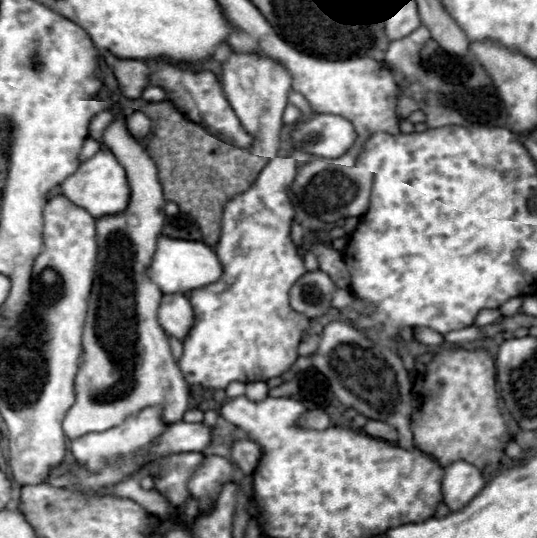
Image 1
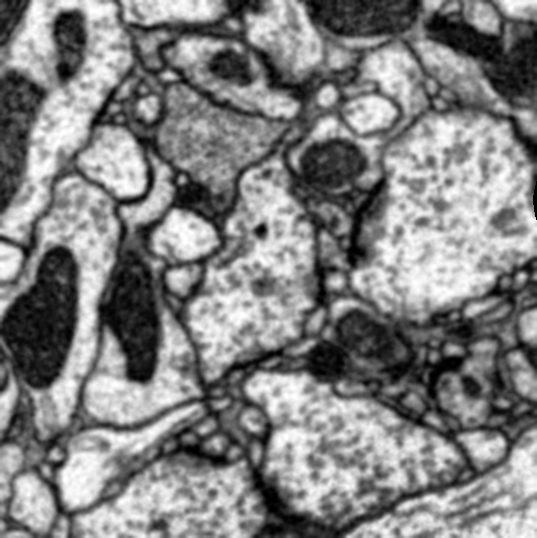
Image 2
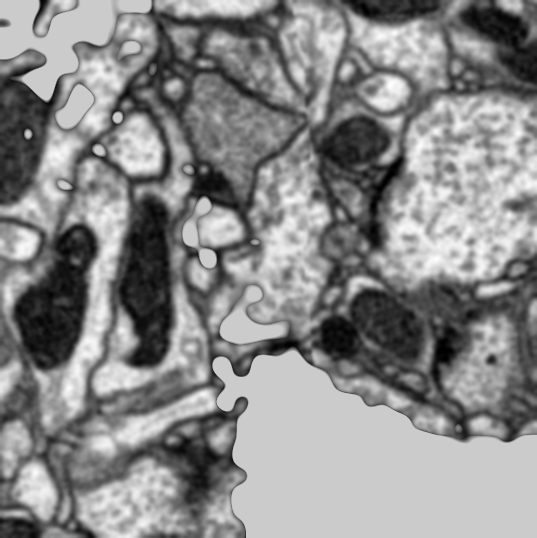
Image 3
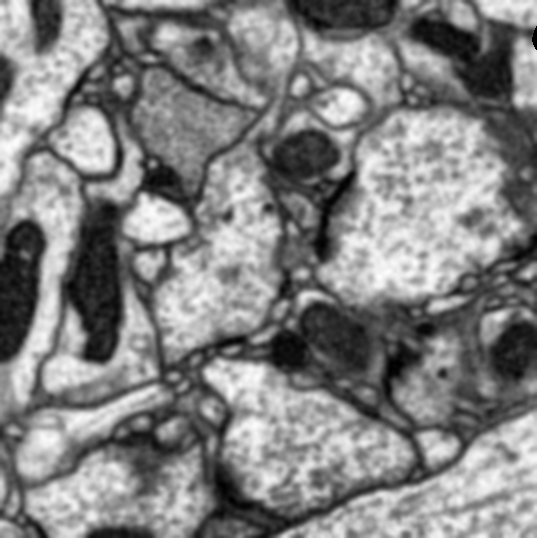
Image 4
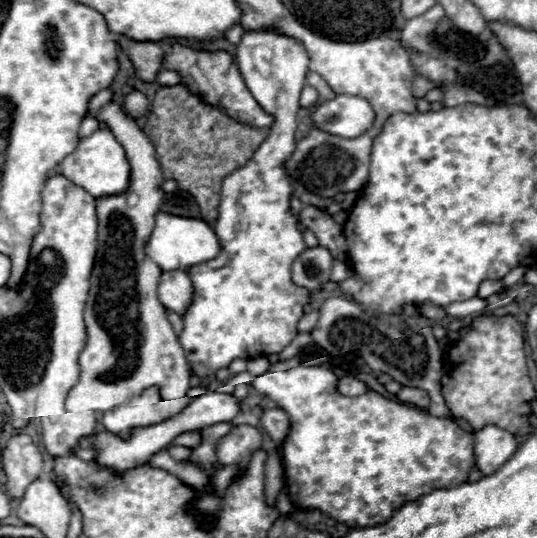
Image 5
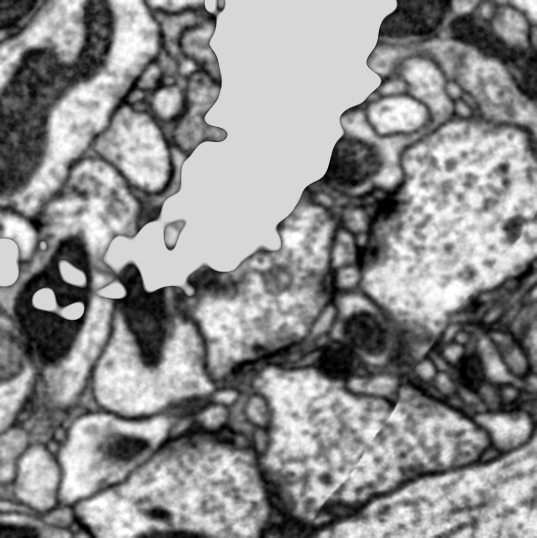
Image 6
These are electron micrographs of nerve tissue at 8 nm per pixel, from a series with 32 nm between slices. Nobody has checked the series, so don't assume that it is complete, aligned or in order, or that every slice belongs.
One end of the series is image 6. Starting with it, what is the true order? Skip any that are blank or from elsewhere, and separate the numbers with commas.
6, 2, 4, 3, 5, 1

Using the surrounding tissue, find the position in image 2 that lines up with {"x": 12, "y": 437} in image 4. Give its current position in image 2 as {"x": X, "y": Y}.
{"x": 57, "y": 461}

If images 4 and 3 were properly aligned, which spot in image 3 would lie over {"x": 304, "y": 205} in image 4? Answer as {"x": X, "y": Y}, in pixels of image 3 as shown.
{"x": 353, "y": 192}

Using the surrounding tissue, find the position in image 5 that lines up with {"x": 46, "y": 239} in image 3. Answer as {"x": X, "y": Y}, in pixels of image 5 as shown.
{"x": 15, "y": 263}

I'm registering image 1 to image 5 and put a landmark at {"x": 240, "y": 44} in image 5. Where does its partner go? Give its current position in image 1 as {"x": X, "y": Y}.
{"x": 225, "y": 61}

